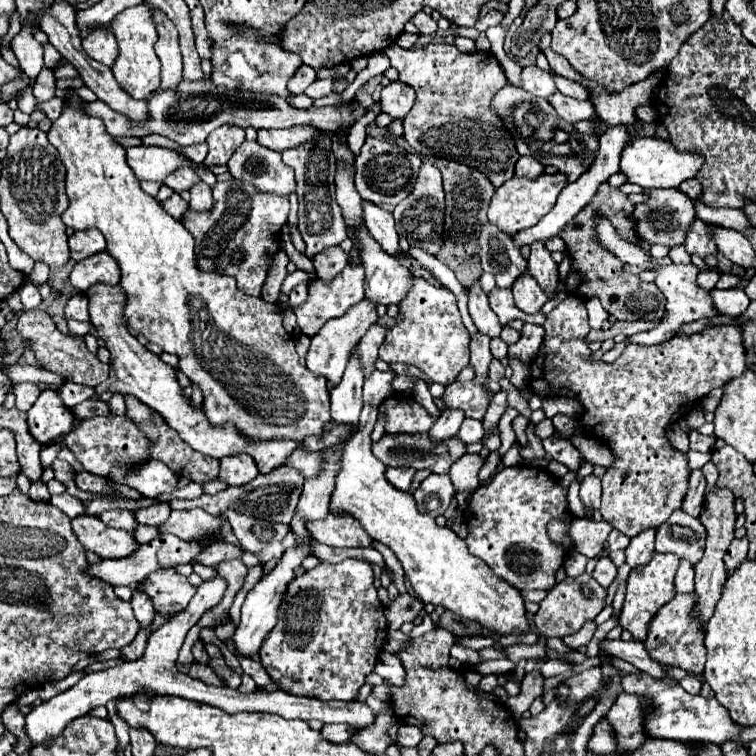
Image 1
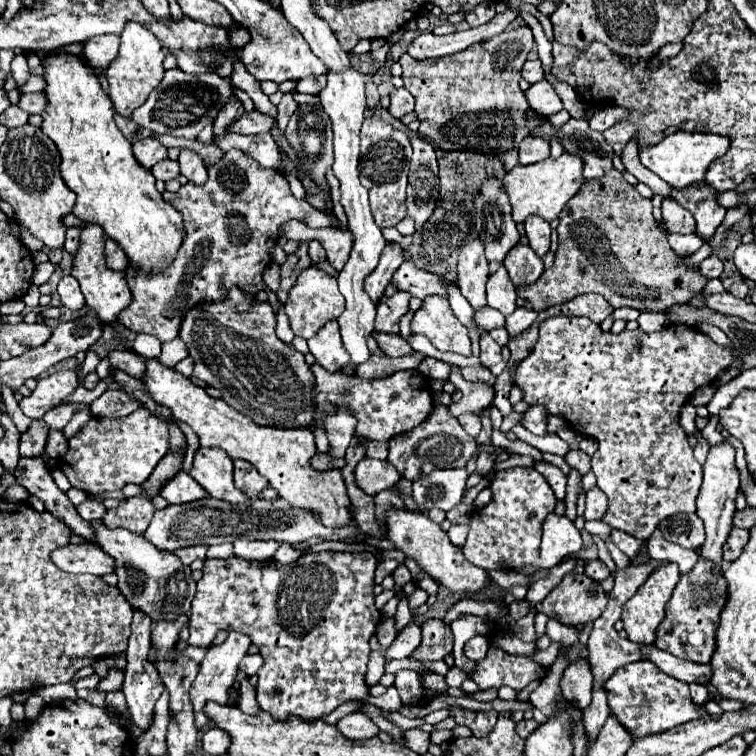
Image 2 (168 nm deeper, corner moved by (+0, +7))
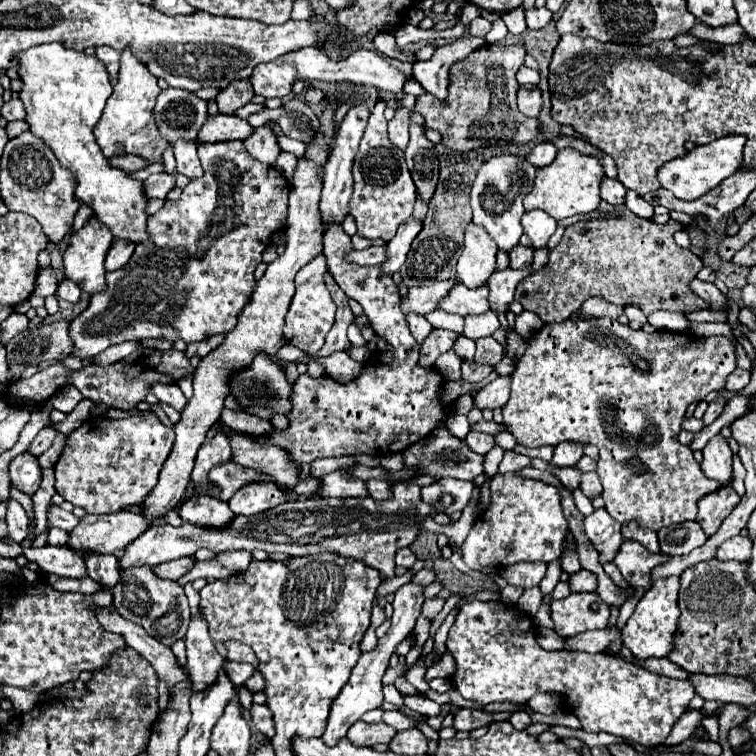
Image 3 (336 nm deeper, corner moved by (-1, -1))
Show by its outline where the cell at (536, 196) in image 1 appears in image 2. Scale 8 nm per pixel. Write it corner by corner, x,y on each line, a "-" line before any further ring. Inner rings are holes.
561,154
557,160
547,158
543,162
537,164
529,164
529,166
521,166
517,164
507,176
505,176
505,190
509,192
509,200
513,206
513,220
515,222
523,222
525,216
531,216
533,212
537,212
539,216
543,216
545,220
555,220
559,216
559,212
565,208
565,204
581,190
581,186
585,184
585,176
583,176
583,160
575,154

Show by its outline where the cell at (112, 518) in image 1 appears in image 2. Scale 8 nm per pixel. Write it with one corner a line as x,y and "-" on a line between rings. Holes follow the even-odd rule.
85,500
83,504
77,506
77,512
81,514
83,520
93,522
93,520
99,520
105,514
105,506
99,504
99,502
95,502
95,500

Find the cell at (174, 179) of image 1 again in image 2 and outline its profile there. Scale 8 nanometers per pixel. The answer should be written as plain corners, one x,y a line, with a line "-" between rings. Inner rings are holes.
165,158
165,160
157,162
157,164
151,168
151,174
153,174
157,180
163,180
163,182
173,180
173,178
179,176
179,164

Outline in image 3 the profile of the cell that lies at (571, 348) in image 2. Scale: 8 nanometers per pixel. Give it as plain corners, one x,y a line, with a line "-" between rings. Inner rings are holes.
588,318
584,322
576,322
576,320
564,320
564,322
554,322
554,324
546,324
538,336
530,342
528,350
524,352
524,356
518,360
516,370
512,372
512,390
510,390
510,400
508,404
502,408
504,414
504,424
508,426
508,430
512,432
512,436
518,440
518,444
526,446
526,448
536,448
536,446
544,446
544,444
560,444
562,440
570,440
570,442
580,442
580,444
594,444
600,450
600,460
598,460
598,476
602,482
602,498
606,502
606,510
608,514
618,520
620,524
630,524
636,522
640,528
646,530
654,530
658,532
664,526
676,524
676,522
686,522
686,520
694,520
694,516
698,514
698,500
710,492
714,492
718,488
716,480
706,480
706,476
700,470
700,464
694,460
690,446
684,446
678,442
678,432
682,430
680,424
684,420
684,412
692,402
704,400
706,394
710,394
712,390
720,390
724,388
724,382
728,378
728,374
736,368
736,350
732,346
732,342
728,338
722,336
714,336
714,338
698,338
692,336
688,332
662,332
656,330
654,334
646,334
642,330
634,332
628,326
620,324
620,322
610,322
610,318

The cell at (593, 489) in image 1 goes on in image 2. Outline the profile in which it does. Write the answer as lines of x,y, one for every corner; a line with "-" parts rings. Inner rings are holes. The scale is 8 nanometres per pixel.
593,488
587,492
587,508
585,508
585,520
603,520
607,512
607,496
601,492
601,488

